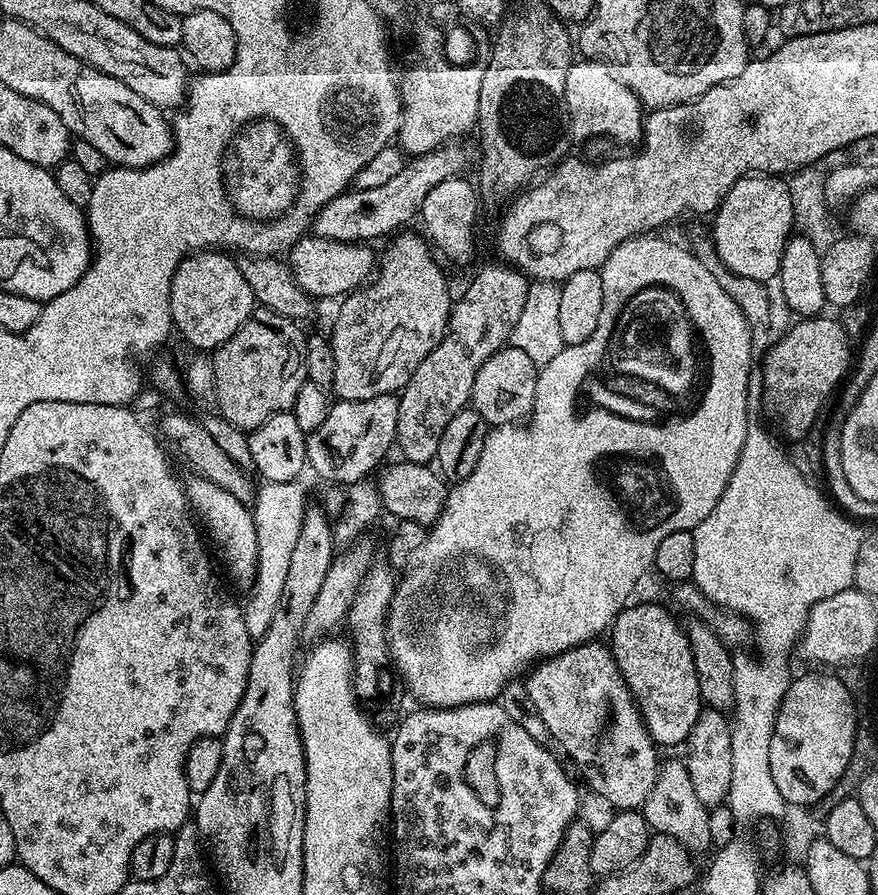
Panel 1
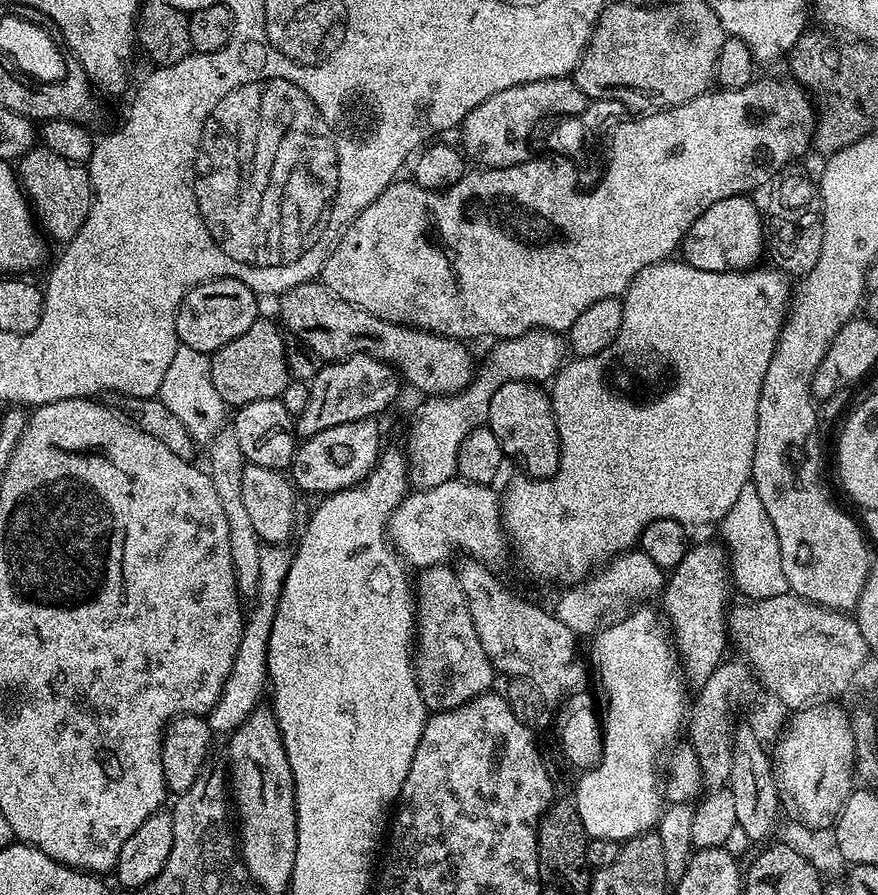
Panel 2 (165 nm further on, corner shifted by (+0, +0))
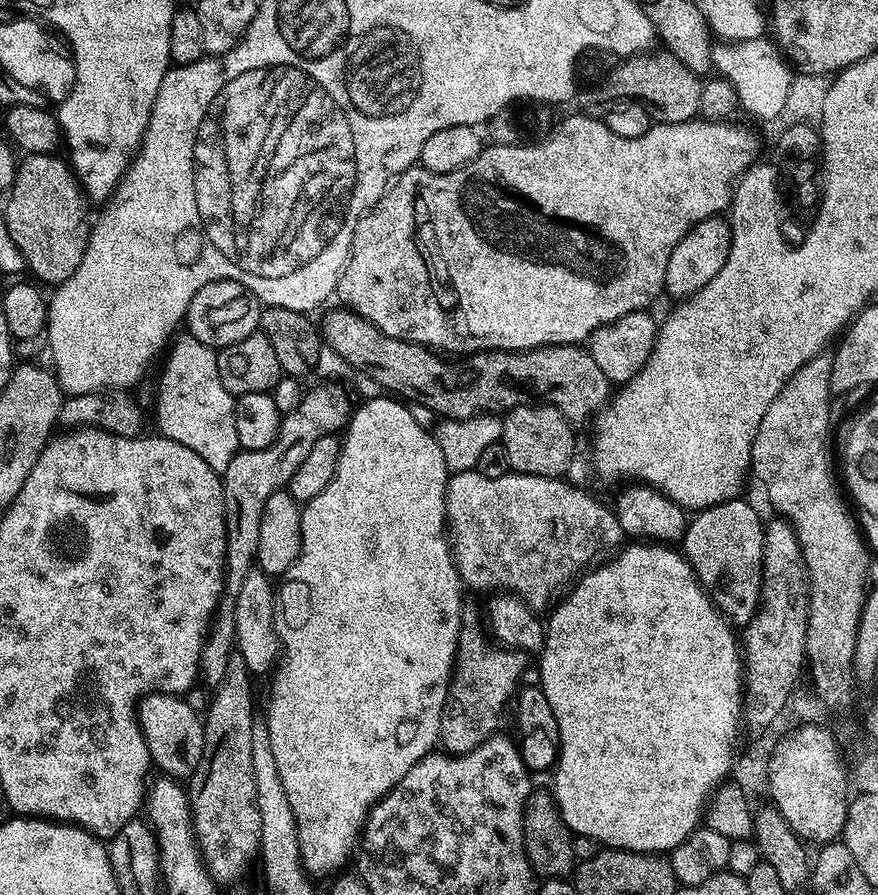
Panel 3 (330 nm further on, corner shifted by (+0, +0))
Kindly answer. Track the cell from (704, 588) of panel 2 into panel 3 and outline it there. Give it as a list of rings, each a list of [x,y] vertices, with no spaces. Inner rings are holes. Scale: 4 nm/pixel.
[[[737,498],[699,509],[689,519],[688,529],[684,531],[684,559],[692,567],[701,585],[728,584],[720,593],[715,593],[714,604],[736,626],[749,624],[752,615],[760,607],[765,527],[765,521],[760,521],[759,514],[744,498]]]

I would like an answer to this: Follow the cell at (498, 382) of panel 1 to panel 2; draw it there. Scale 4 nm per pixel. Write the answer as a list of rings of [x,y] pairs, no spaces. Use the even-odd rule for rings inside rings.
[[[529,380],[506,382],[490,401],[486,426],[498,438],[505,457],[520,463],[519,471],[533,480],[549,480],[560,470],[560,435],[549,393]]]

